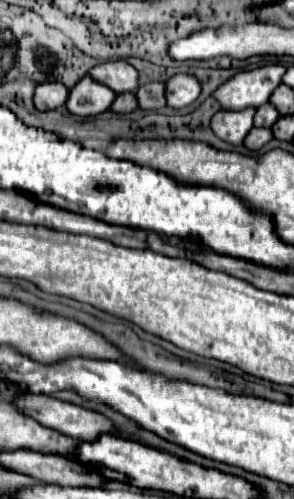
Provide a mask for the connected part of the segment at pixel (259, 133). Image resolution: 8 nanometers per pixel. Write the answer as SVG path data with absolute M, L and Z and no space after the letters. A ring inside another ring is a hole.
M252 129L246 139L244 139L244 145L250 149L250 151L258 151L260 147L264 147L268 141L272 139L272 131L270 129Z

